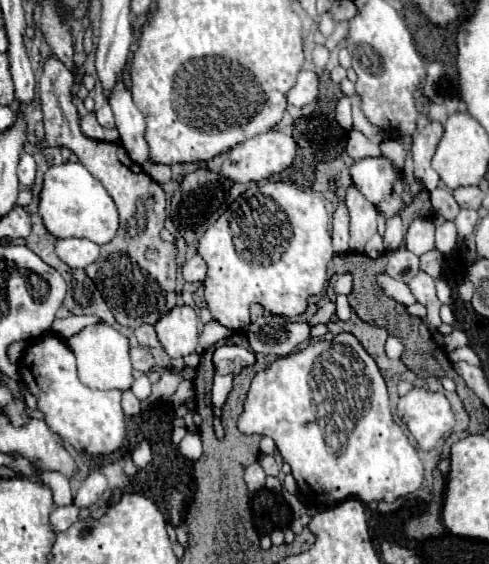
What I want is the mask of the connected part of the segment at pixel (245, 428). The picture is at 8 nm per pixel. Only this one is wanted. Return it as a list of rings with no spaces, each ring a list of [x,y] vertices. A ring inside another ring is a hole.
[[[336,336],[332,344],[308,344],[300,352],[276,358],[270,368],[258,372],[248,390],[238,428],[244,434],[270,436],[284,462],[290,464],[300,494],[312,500],[326,500],[326,504],[346,498],[394,502],[422,484],[422,460],[392,418],[388,390],[376,362],[354,336]]]

